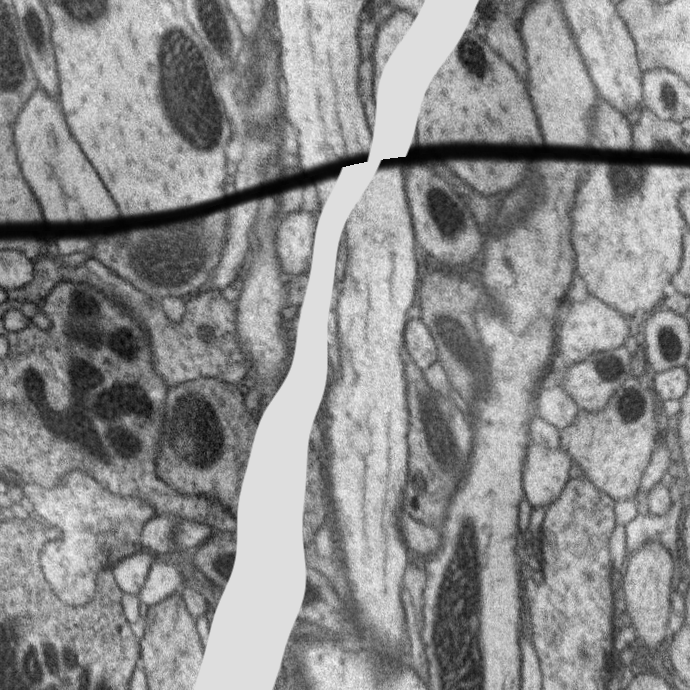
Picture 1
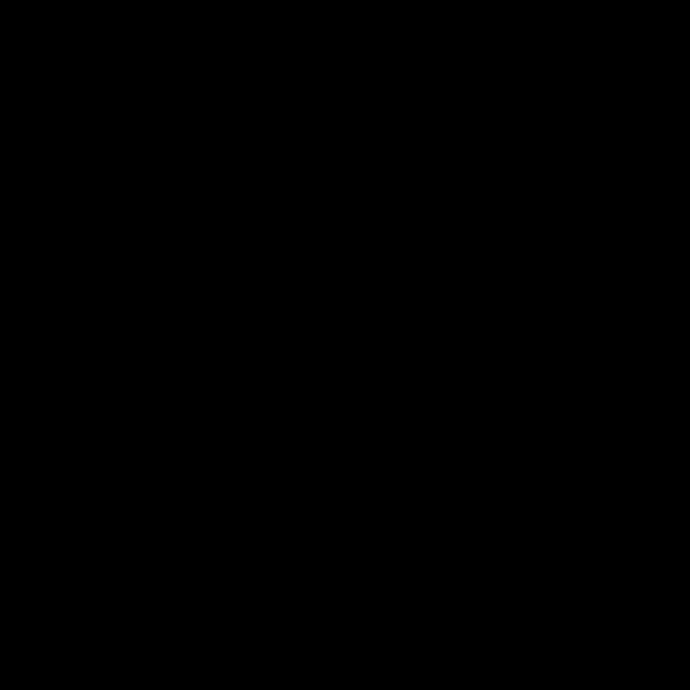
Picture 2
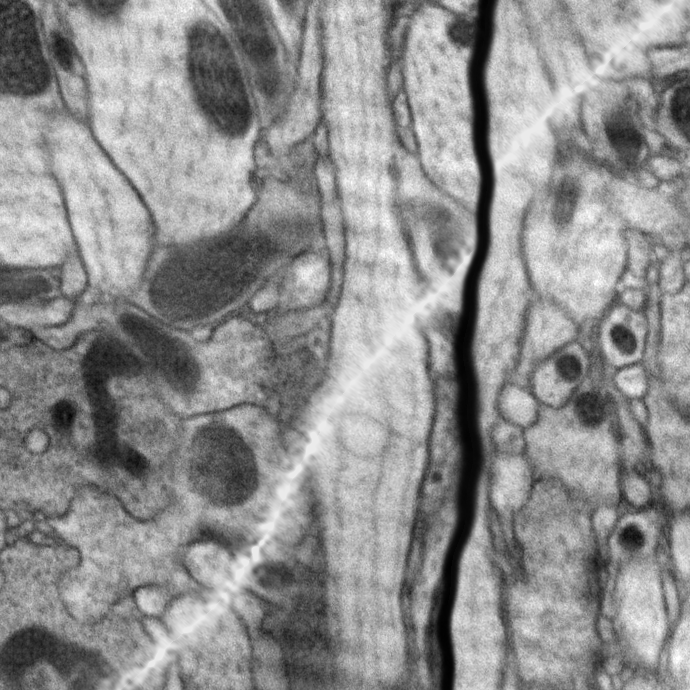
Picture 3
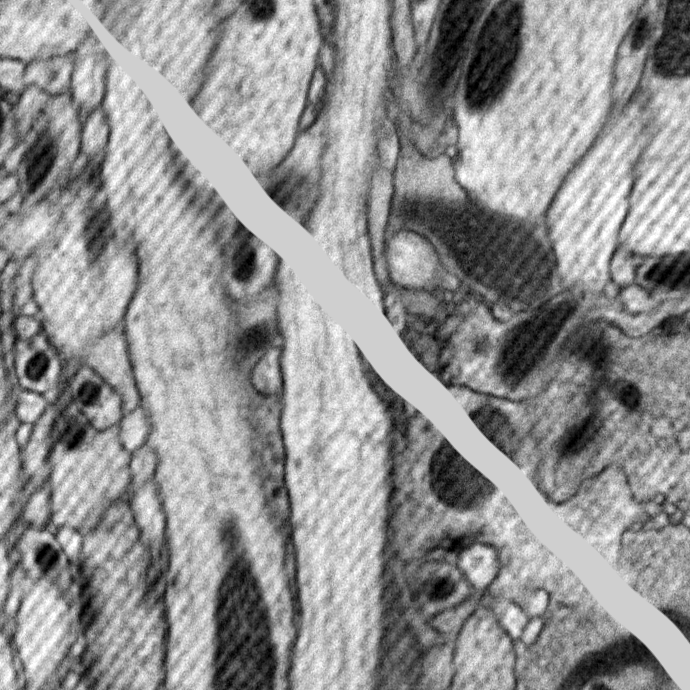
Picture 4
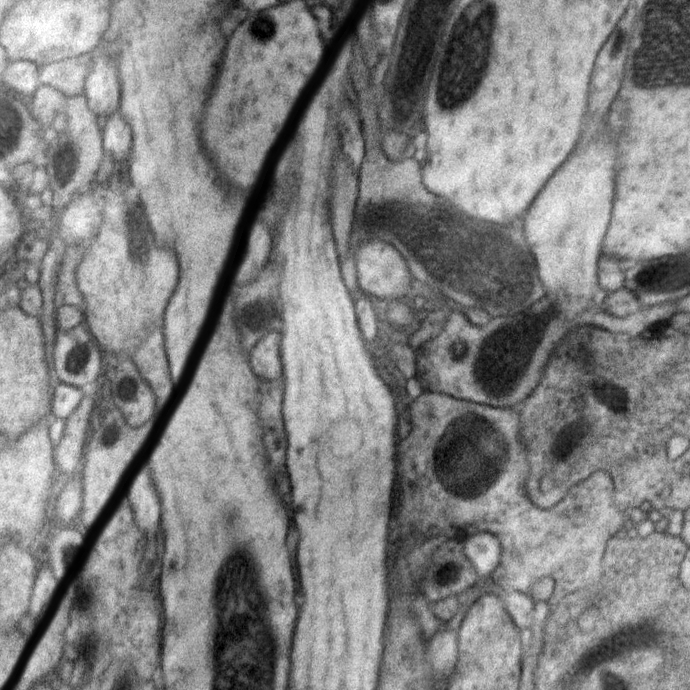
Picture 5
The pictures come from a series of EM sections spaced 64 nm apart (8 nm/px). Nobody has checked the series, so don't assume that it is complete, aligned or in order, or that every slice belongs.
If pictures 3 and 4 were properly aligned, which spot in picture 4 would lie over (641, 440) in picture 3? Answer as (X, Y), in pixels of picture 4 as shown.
(25, 461)

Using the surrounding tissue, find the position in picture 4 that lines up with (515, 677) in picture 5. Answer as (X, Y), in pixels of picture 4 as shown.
(511, 689)

